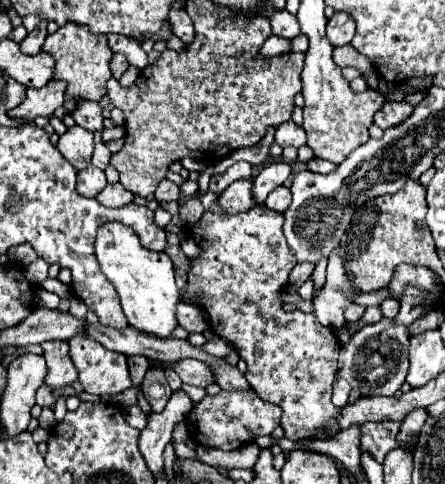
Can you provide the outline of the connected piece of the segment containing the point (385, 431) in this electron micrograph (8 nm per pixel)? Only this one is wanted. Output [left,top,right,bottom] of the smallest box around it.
[361,421,418,463]

